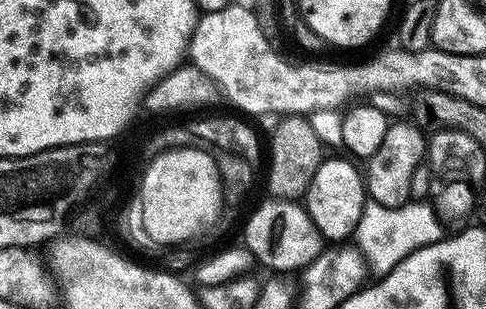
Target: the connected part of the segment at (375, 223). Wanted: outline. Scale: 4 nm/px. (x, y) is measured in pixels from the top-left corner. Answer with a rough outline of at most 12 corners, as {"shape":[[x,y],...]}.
{"shape":[[367,202],[352,240],[381,278],[443,239],[429,203]]}

